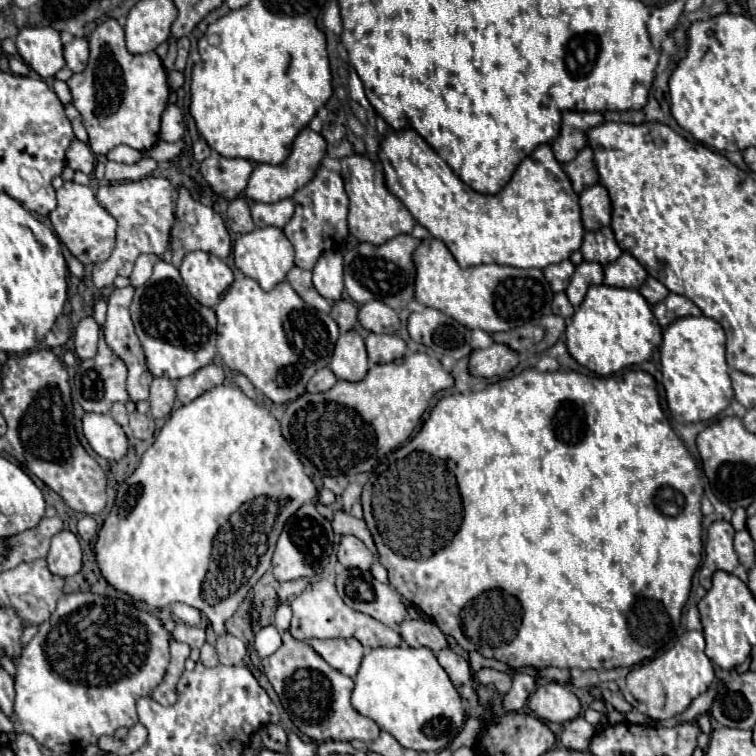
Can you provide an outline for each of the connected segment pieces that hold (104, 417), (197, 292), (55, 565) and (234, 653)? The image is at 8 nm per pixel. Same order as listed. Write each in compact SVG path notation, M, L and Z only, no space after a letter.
M83 414L83 434L91 448L107 458L107 460L121 460L127 452L127 438L123 428L109 416L109 414Z
M189 252L181 266L181 278L191 296L209 308L215 308L233 282L231 268L217 256L207 252Z
M69 530L55 534L51 540L51 550L47 554L47 564L51 574L57 574L61 578L77 574L81 570L79 538Z
M223 634L223 636L217 636L215 640L215 650L217 650L217 656L219 656L219 662L225 664L225 666L235 666L235 664L241 664L247 656L247 648L245 644L231 636L231 634Z

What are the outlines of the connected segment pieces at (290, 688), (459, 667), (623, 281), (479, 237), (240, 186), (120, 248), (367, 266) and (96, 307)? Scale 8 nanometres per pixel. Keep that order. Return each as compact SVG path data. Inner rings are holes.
M295 642L293 646L281 646L273 656L261 660L263 672L275 688L285 712L293 720L293 724L307 734L315 742L335 740L335 742L351 742L363 740L371 742L379 736L379 726L361 716L351 706L353 680L339 670L333 670L309 644Z
M443 648L435 656L455 686L461 686L471 680L471 666L463 656L455 654L451 648Z
M623 252L615 262L605 266L605 284L607 286L639 290L639 286L645 282L645 278L647 278L647 270L627 252Z
M405 128L401 132L389 130L379 144L379 162L383 164L387 190L407 206L413 218L421 226L425 226L431 236L445 242L445 246L461 268L495 262L515 268L543 270L549 264L567 260L571 252L579 250L581 246L583 224L579 212L579 196L573 194L571 182L567 174L563 174L561 164L555 162L549 144L537 146L527 158L523 158L505 188L493 196L479 194L469 188L413 128Z
M211 152L211 156L201 162L203 182L227 200L235 200L245 190L251 172L251 162L243 158L223 158L217 152Z
M147 176L137 182L113 182L99 186L97 202L117 220L117 244L107 262L93 266L93 282L97 288L111 286L117 276L129 276L135 260L143 252L161 256L169 246L169 232L173 226L173 186L167 178Z
M399 234L381 246L359 242L357 246L349 248L343 254L343 260L345 260L345 290L349 292L351 300L357 304L379 300L395 310L401 310L413 298L415 268L411 262L411 254L417 246L419 246L417 238L413 238L411 234Z
M99 297L94 301L93 305L93 317L103 329L106 320L107 302L103 297Z

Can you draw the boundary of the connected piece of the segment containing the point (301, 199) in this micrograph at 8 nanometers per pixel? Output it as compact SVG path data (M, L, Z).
M321 166L317 170L317 174L313 176L313 180L293 194L293 202L295 202L295 214L287 222L283 232L295 248L295 264L299 268L313 270L313 266L323 250L333 248L333 246L341 246L349 236L347 194L343 188L341 174Z

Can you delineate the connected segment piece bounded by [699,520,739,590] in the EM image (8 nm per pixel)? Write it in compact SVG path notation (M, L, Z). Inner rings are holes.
M715 520L707 532L705 542L705 558L699 568L699 582L705 590L711 588L711 576L715 570L733 572L739 564L735 548L733 548L733 526L725 520Z

